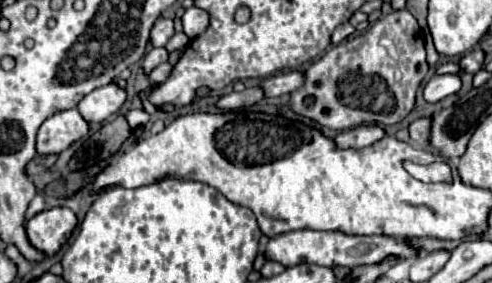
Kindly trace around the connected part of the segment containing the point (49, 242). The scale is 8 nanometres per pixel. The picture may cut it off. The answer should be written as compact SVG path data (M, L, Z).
M48 208L26 222L26 234L34 248L52 256L70 238L76 222L76 214L70 208Z

